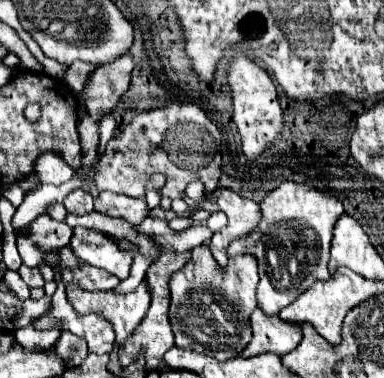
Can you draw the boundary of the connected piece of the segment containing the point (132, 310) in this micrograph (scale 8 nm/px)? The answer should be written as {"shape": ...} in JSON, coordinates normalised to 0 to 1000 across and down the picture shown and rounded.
{"shape":[[[370,746],[354,772],[307,783],[297,772],[224,772],[208,767],[198,751],[172,757],[177,799],[203,831],[260,831],[297,862],[302,910],[318,915],[328,889],[354,873],[370,836],[391,810],[391,772],[385,757]]]}

